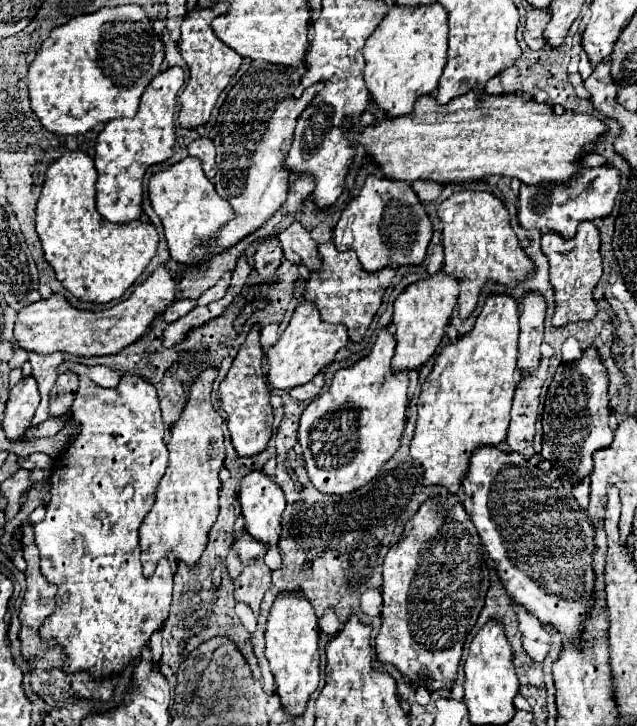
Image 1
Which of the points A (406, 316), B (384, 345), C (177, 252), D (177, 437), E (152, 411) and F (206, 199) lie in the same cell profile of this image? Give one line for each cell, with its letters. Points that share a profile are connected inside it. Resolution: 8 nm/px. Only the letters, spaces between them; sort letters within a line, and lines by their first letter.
A
B
C F
D
E

